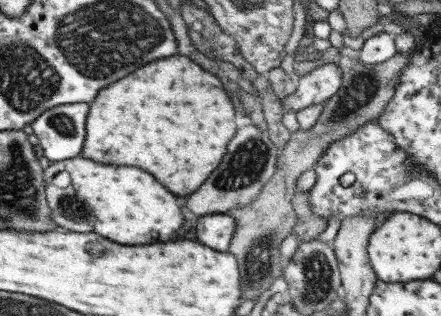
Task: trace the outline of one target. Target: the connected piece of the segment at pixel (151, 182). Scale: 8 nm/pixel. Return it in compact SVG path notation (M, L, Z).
M79 156L52 161L44 174L53 218L62 230L87 232L89 228L119 244L135 246L167 242L185 222L175 194L141 168L105 166Z

